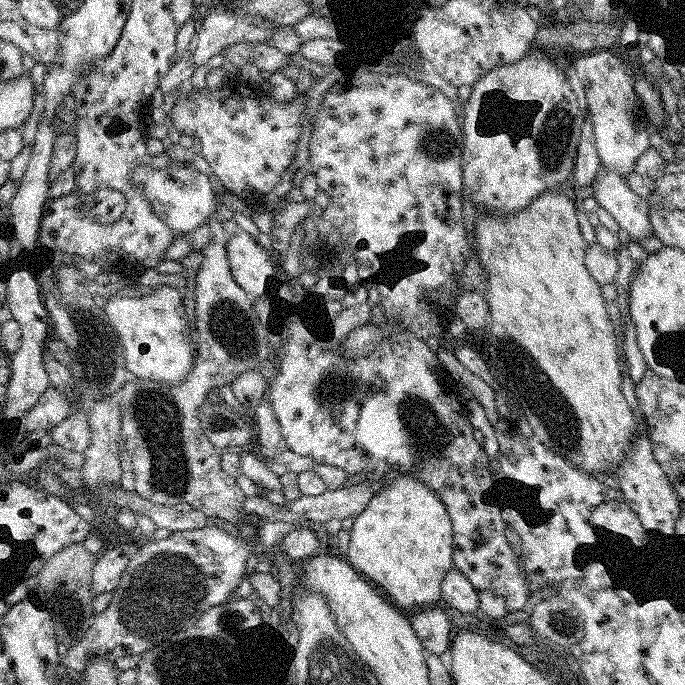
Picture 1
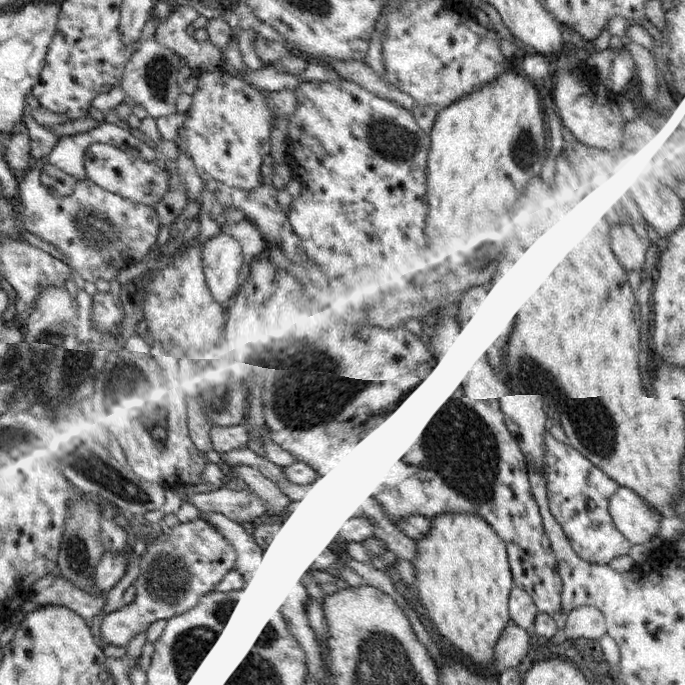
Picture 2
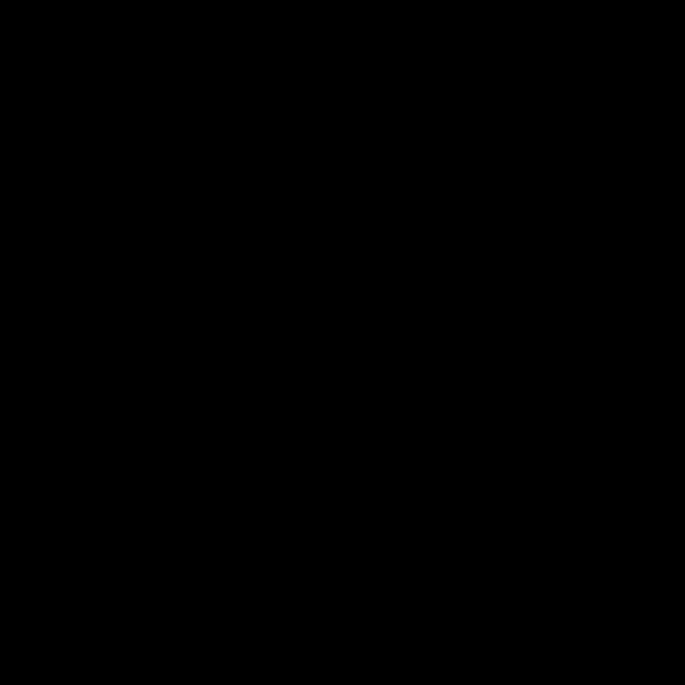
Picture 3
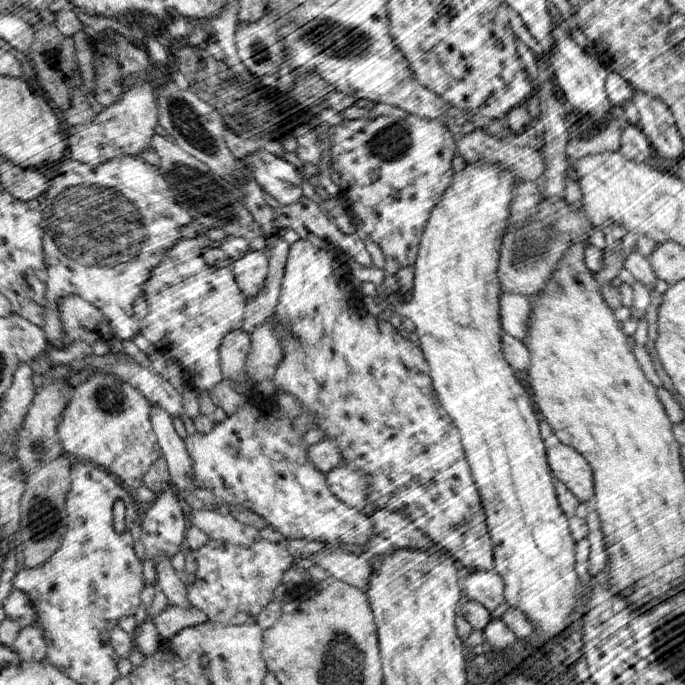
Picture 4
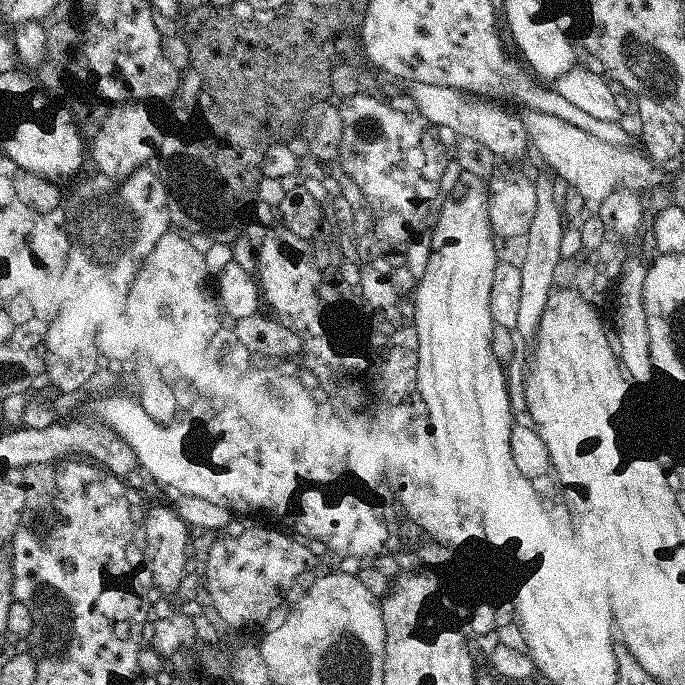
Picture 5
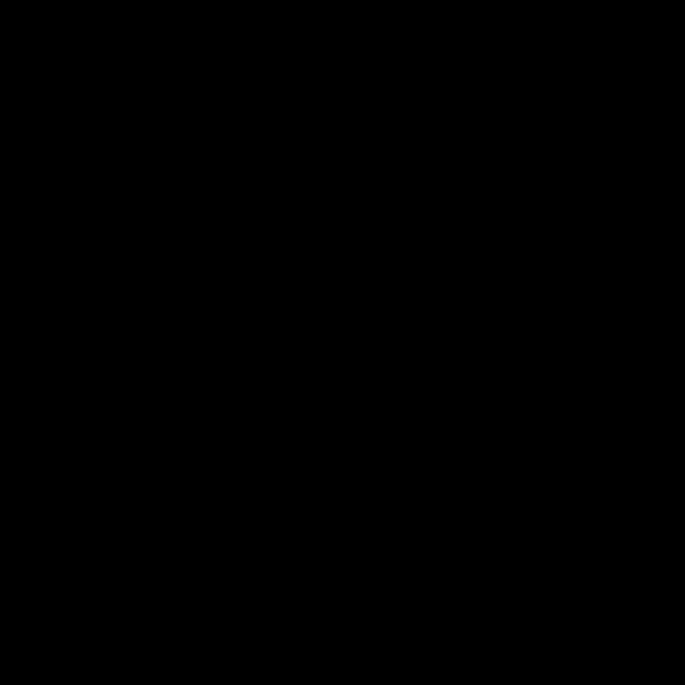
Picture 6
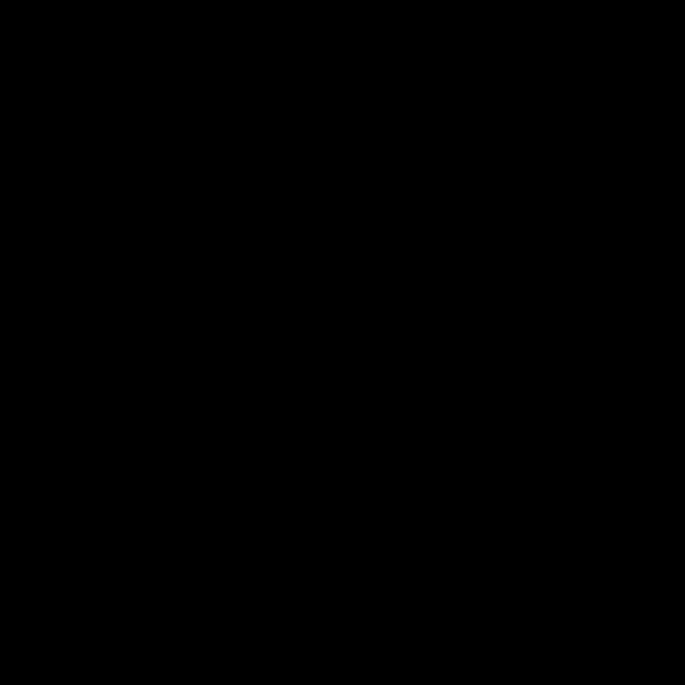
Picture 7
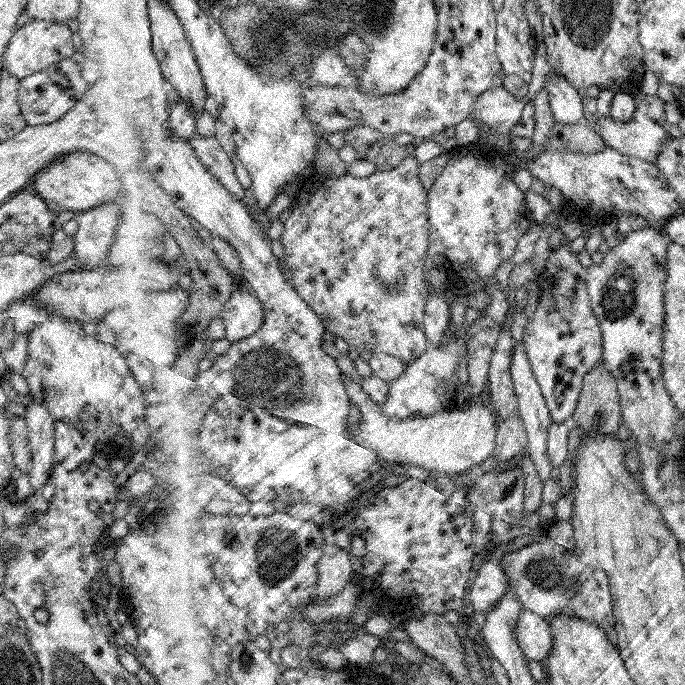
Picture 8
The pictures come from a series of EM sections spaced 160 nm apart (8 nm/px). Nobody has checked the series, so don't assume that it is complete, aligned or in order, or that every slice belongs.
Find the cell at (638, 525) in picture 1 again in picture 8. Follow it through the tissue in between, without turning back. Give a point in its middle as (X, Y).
(457, 443)

